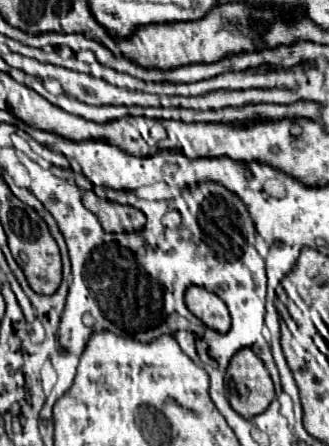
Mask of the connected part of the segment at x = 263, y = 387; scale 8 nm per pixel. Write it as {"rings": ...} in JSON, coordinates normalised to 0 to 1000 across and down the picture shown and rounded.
{"rings":[[[733,783],[708,800],[690,823],[684,868],[702,913],[745,939],[799,926],[836,890],[818,832],[763,783]]]}

